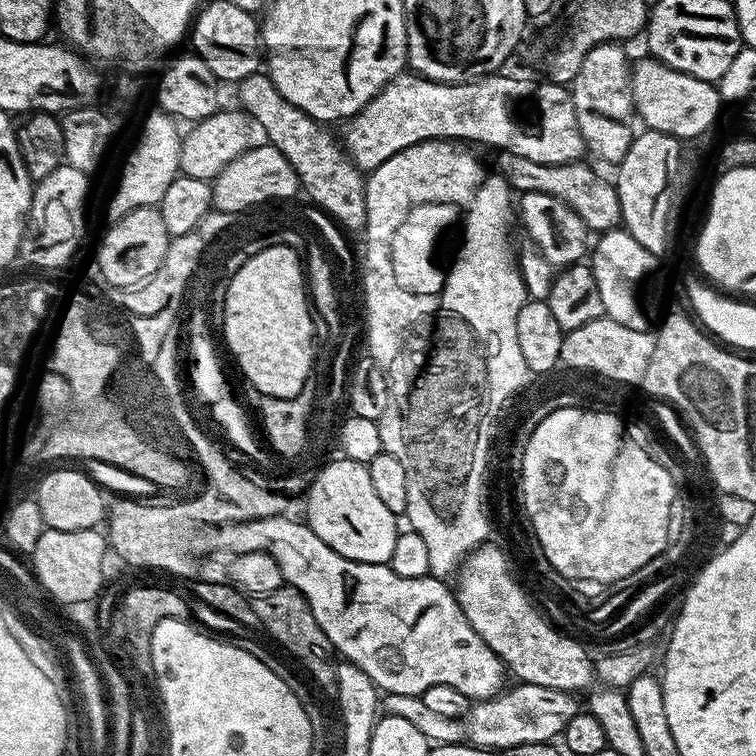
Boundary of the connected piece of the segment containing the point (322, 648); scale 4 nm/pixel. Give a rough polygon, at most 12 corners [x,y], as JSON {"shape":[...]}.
{"shape":[[285,586],[252,596],[261,629],[336,691],[334,649],[308,600]]}

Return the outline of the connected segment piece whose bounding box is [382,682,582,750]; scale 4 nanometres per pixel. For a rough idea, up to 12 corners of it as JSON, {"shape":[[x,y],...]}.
{"shape":[[516,682],[459,720],[387,693],[389,716],[433,745],[489,750],[555,741],[582,710],[571,692]]}

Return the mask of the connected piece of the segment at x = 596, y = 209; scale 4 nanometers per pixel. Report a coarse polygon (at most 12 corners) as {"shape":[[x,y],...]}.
{"shape":[[501,151],[517,193],[545,192],[593,233],[621,223],[611,179],[585,162],[539,164]]}

